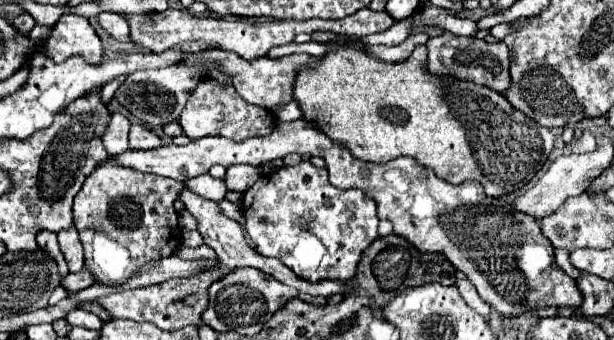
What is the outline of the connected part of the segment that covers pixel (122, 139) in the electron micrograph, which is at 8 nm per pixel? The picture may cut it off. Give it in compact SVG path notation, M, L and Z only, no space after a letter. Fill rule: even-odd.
M121 114L111 116L107 132L103 134L103 146L109 156L119 156L129 148L129 144L127 144L129 126L131 126L131 122L125 116L121 116Z

